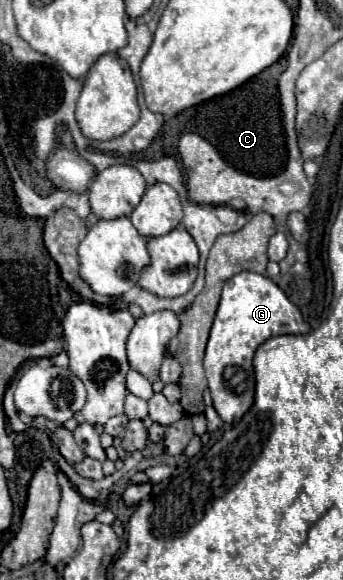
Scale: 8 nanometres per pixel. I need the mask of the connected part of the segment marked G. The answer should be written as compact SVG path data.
M240 272L234 278L226 280L222 286L222 298L218 304L218 312L210 330L210 340L206 346L206 356L204 356L204 370L206 370L206 380L208 388L214 400L214 408L218 416L224 420L224 424L234 424L238 422L252 406L254 400L254 368L252 368L252 358L256 348L272 338L272 336L282 336L282 334L308 334L310 326L304 322L300 310L286 298L286 294L272 282L272 278L256 272Z

